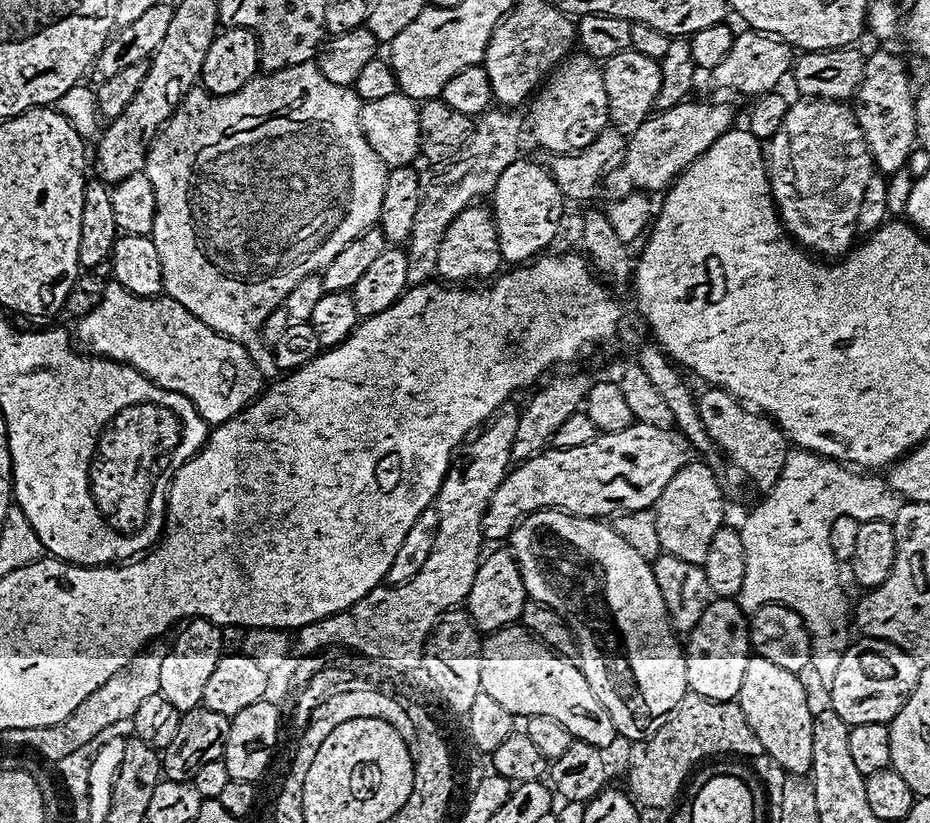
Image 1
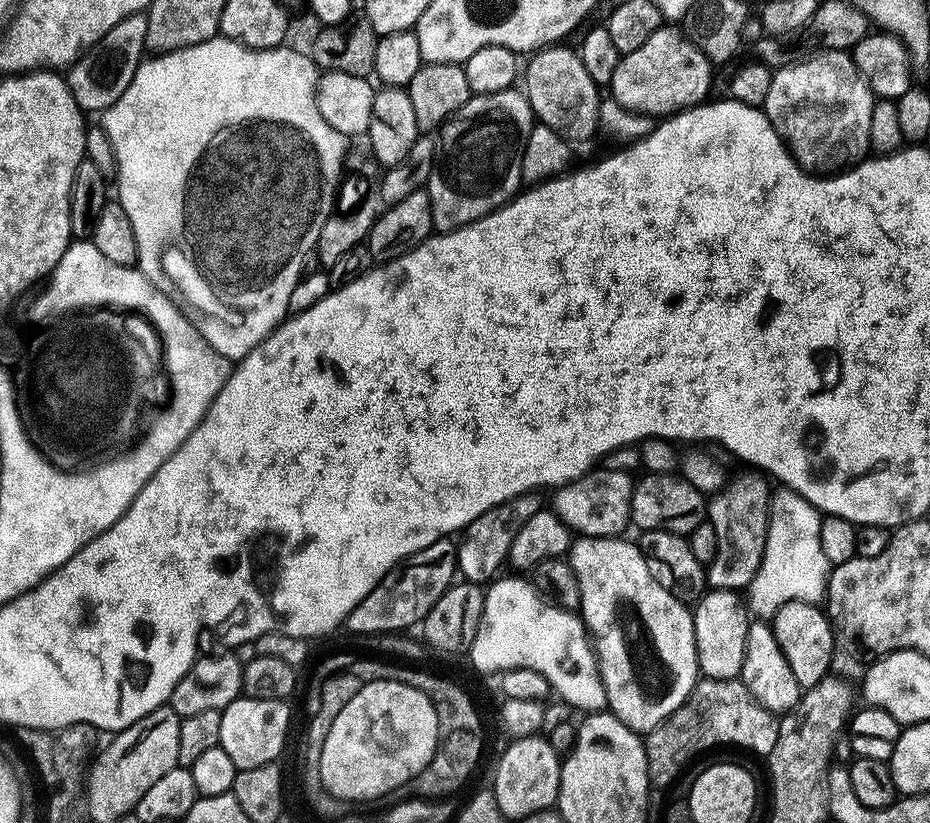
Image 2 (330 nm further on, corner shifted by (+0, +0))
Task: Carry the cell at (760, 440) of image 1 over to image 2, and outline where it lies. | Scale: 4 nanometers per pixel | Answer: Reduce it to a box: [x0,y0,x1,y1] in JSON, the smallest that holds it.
[706,478,770,590]

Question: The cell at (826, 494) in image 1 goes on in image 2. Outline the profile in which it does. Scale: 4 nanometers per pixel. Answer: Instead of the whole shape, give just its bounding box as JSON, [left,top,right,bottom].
[746,490,830,620]

